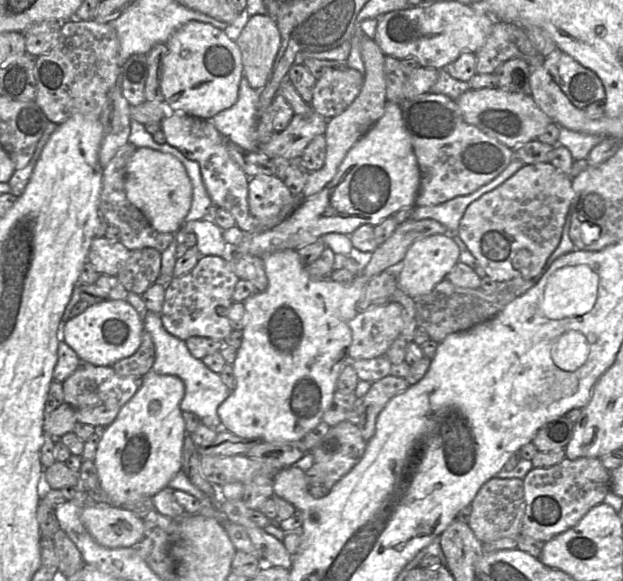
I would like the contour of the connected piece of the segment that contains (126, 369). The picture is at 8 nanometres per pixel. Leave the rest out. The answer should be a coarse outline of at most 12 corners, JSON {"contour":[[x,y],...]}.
{"contour":[[144,330],[139,348],[112,367],[121,377],[152,370],[155,348]]}

